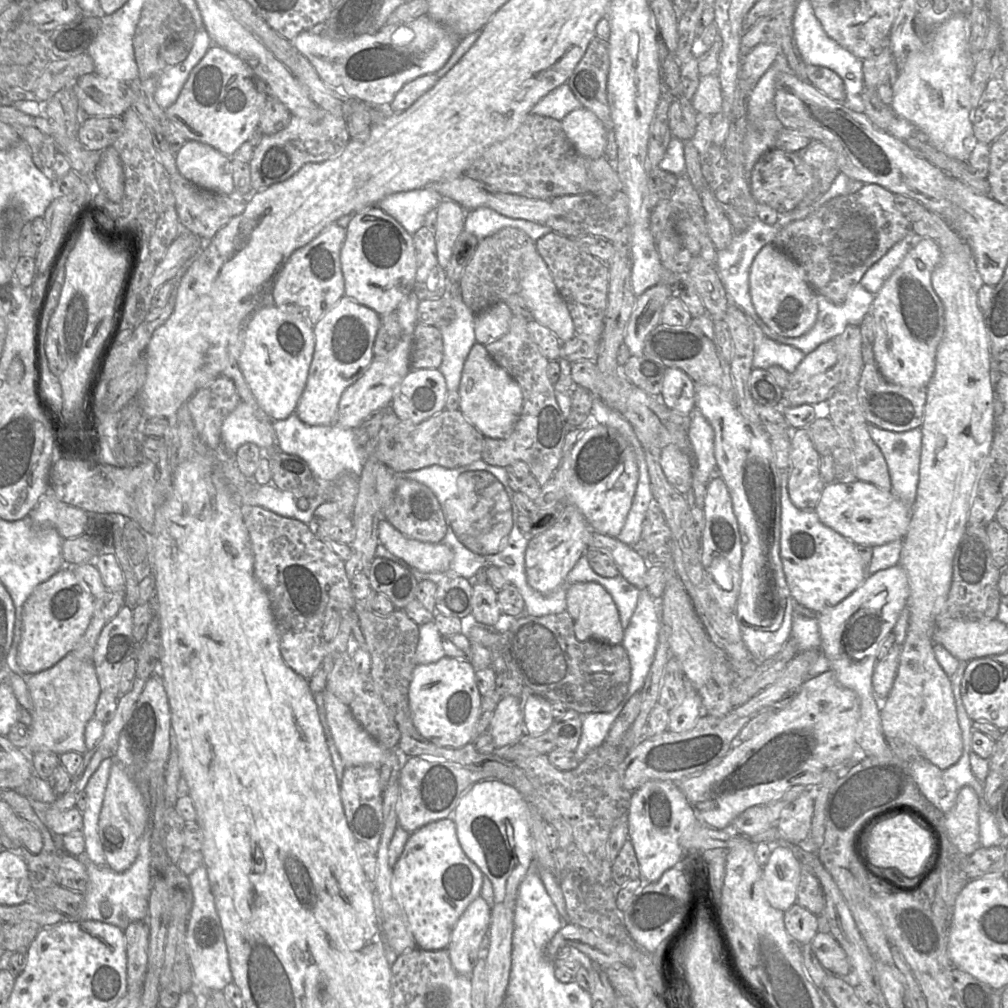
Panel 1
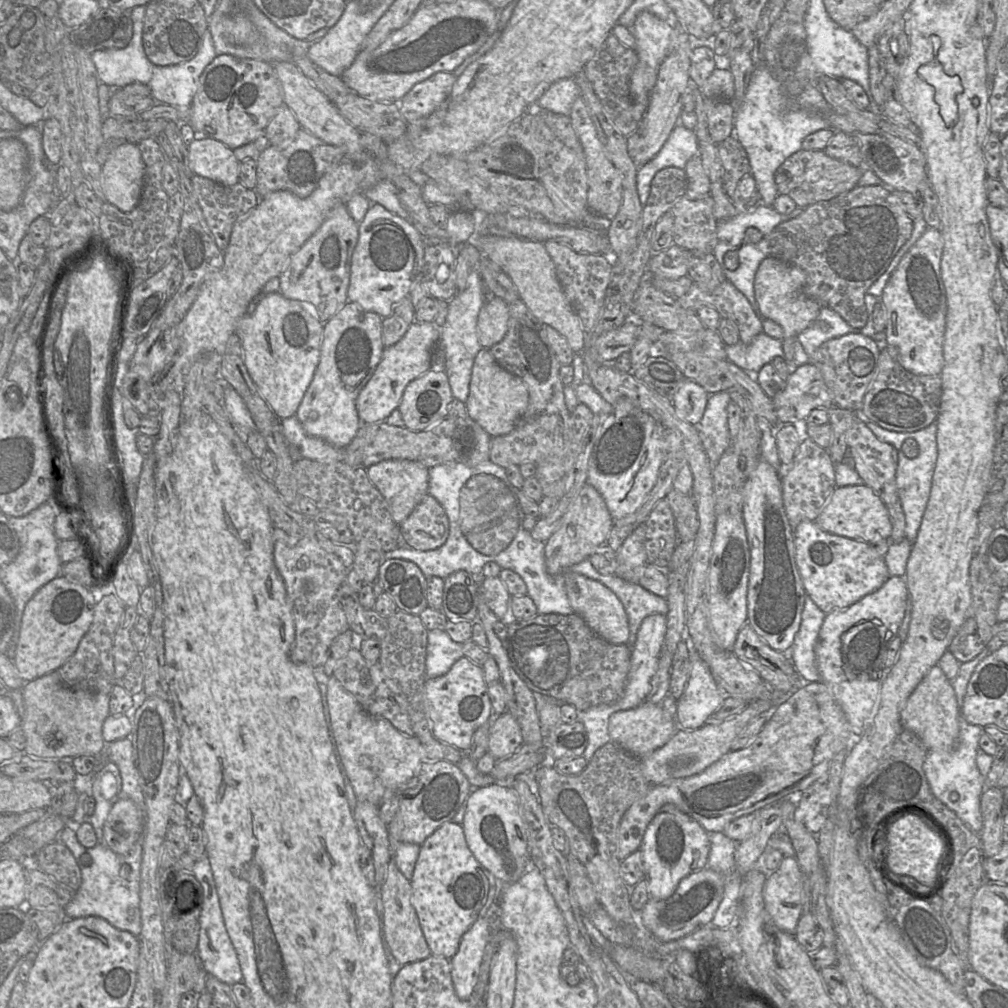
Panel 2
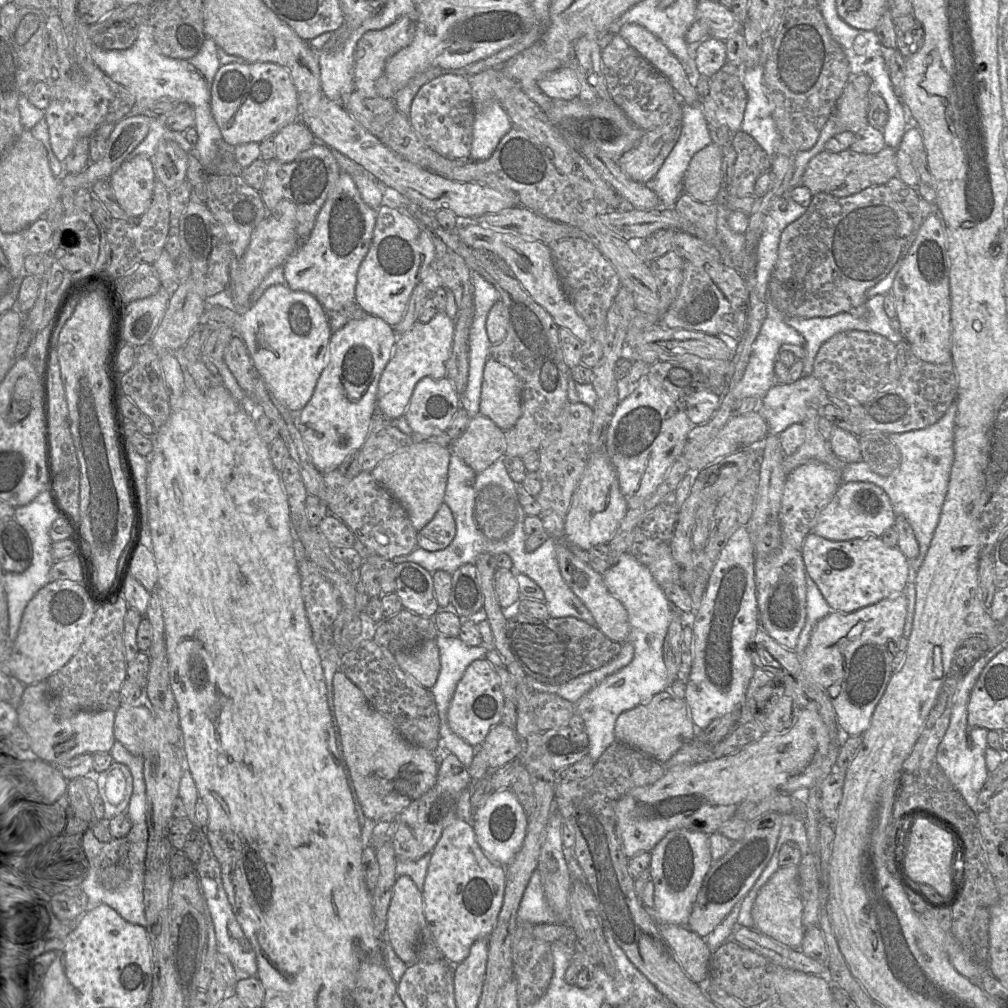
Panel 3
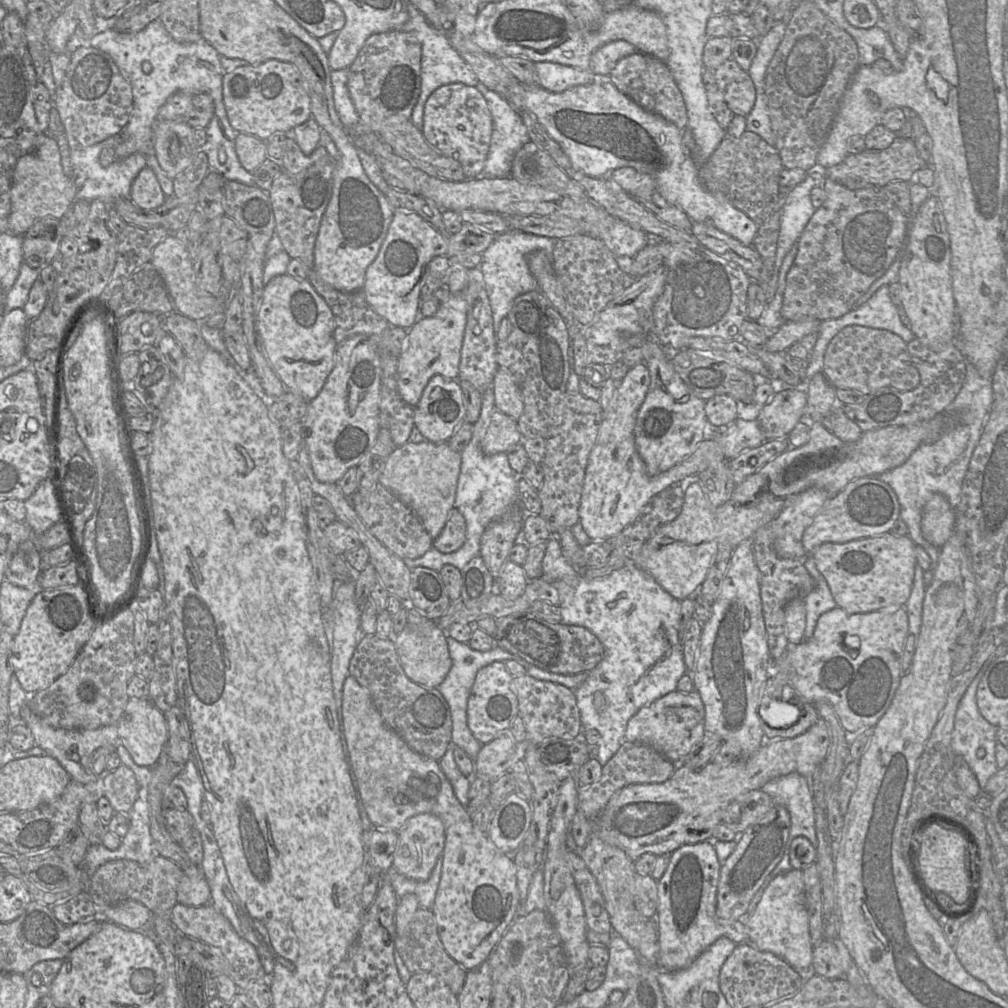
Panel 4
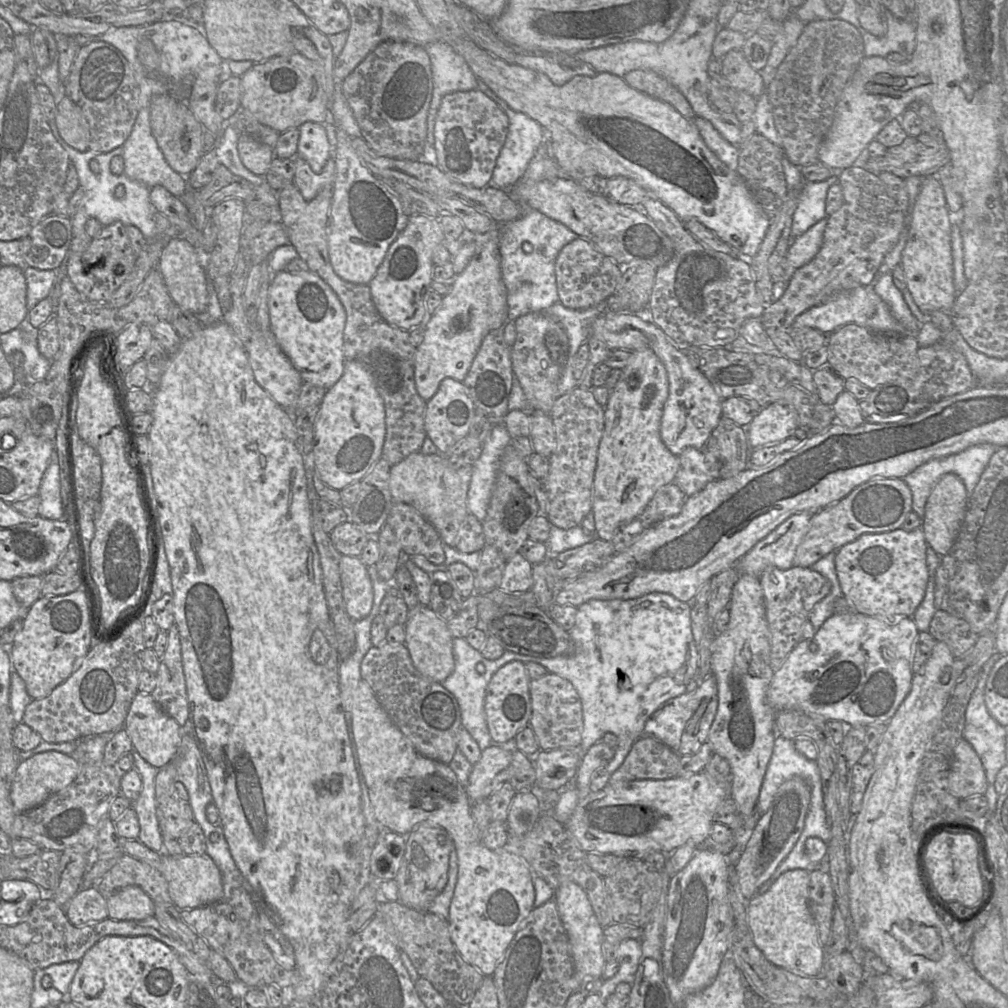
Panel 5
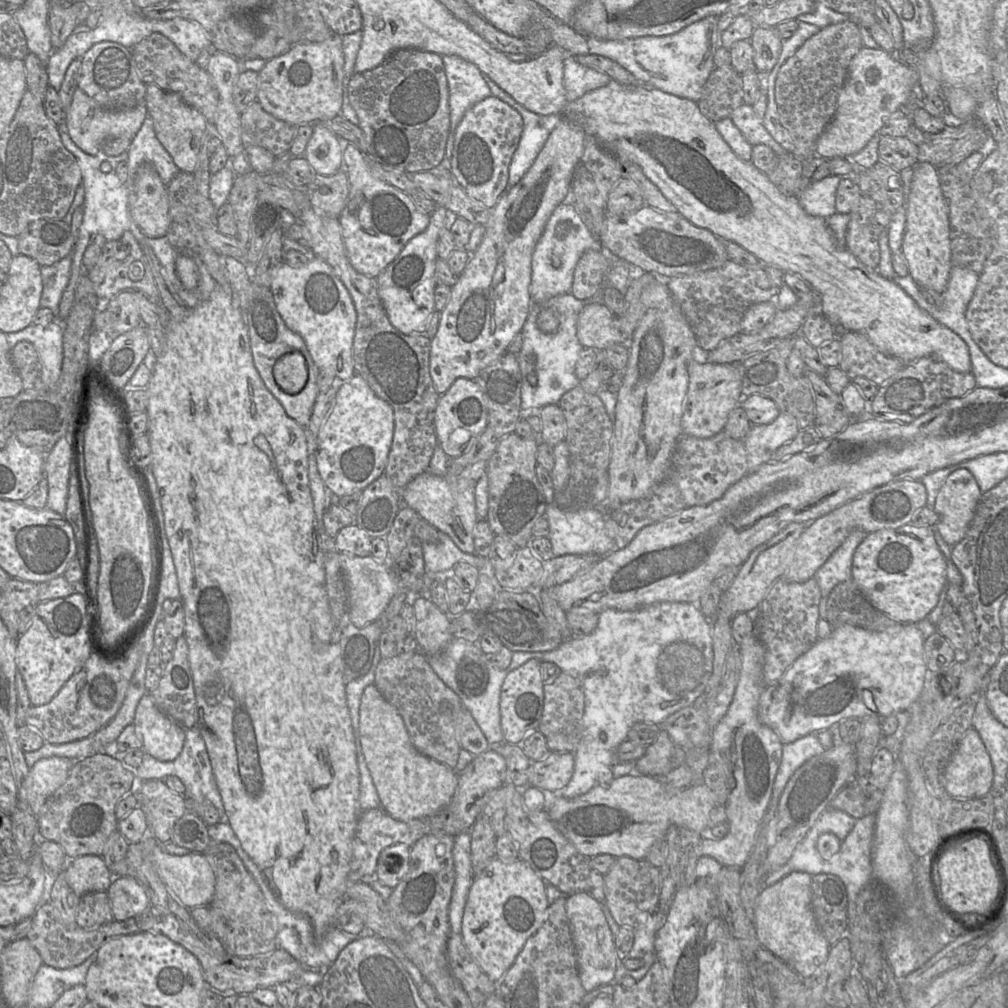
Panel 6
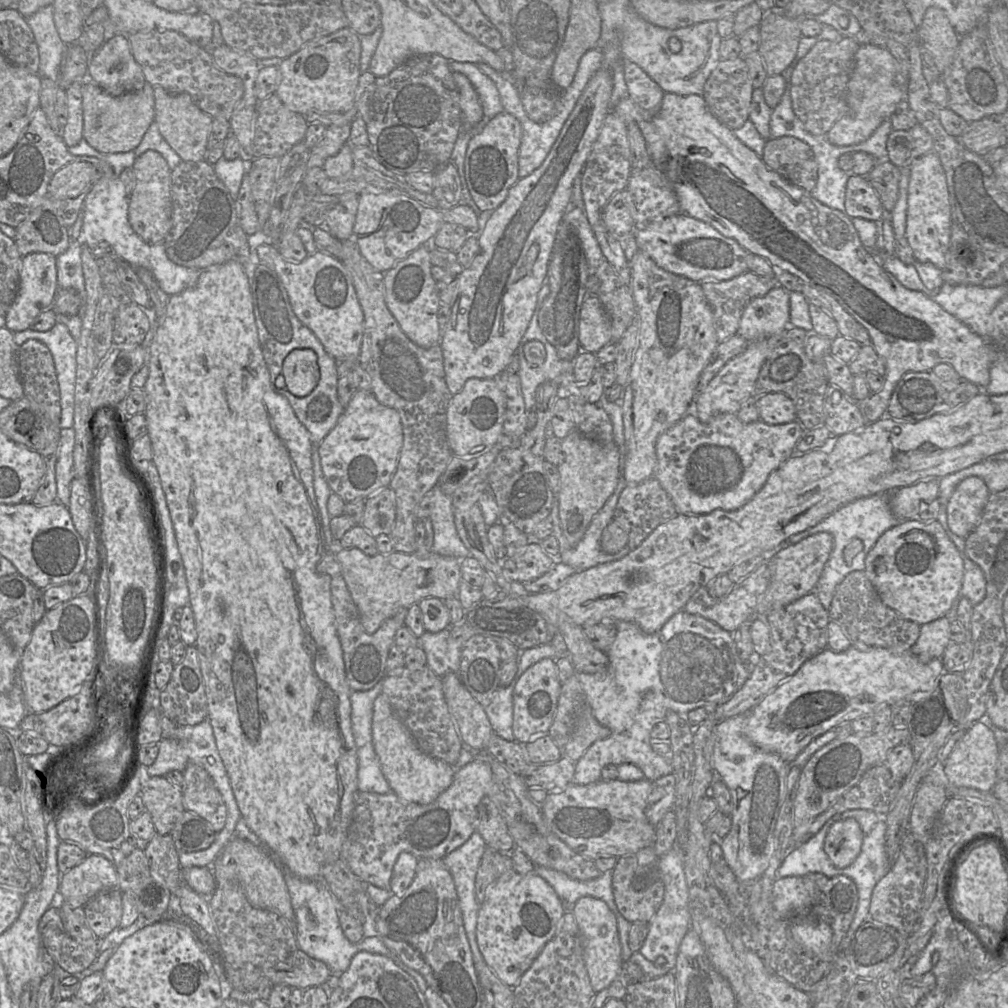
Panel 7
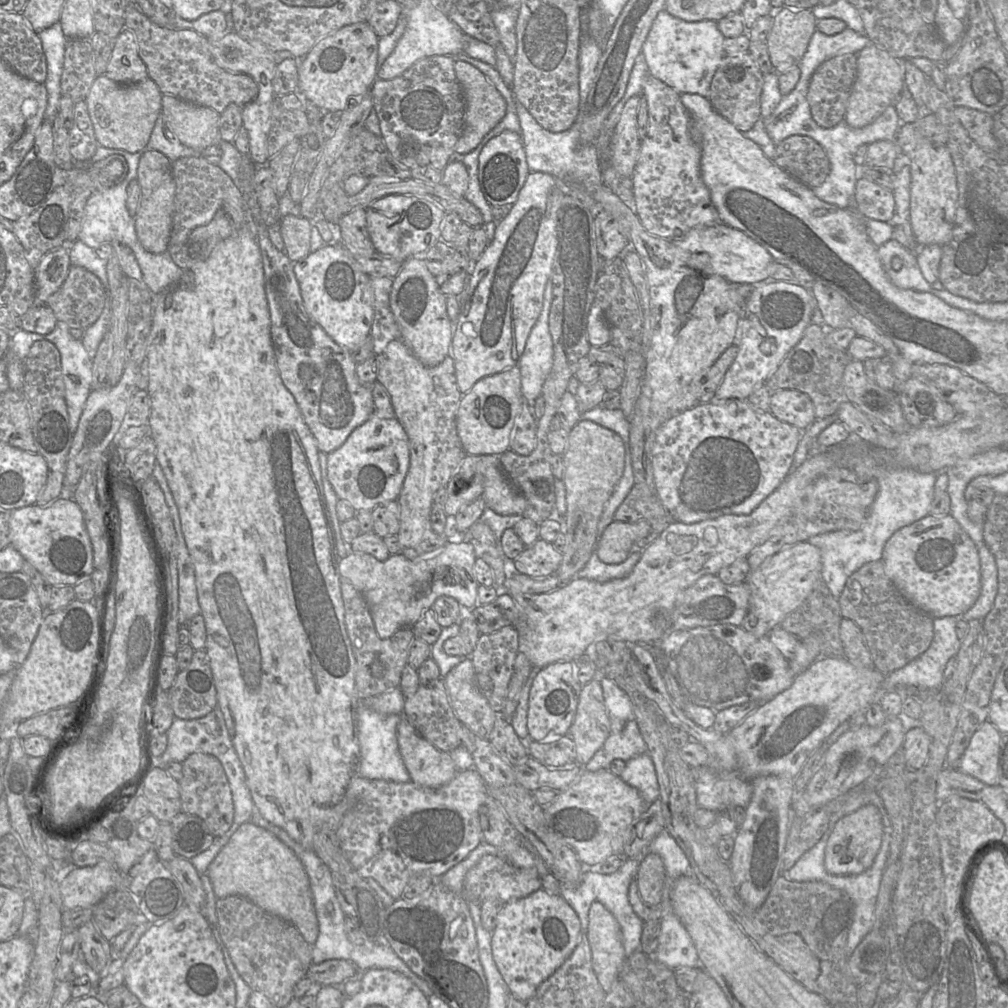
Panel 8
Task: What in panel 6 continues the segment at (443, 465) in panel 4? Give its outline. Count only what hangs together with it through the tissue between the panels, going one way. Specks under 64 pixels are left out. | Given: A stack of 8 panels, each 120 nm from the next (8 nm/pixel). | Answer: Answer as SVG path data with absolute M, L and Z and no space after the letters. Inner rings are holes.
M426 471L407 484L400 495L401 503L415 510L438 531L447 534L460 550L475 554L473 528L479 519L475 505L475 485L474 481L463 477L438 476Z

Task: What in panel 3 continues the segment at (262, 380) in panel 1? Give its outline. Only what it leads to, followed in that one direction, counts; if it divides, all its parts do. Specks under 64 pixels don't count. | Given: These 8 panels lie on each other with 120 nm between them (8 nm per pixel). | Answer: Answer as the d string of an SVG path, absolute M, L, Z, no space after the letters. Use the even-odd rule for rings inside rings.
M286 284L272 285L245 310L222 305L206 306L201 322L230 326L235 335L245 343L257 375L264 380L275 398L292 412L300 412L306 406L326 366L332 335L326 311L313 295L304 291L293 291Z

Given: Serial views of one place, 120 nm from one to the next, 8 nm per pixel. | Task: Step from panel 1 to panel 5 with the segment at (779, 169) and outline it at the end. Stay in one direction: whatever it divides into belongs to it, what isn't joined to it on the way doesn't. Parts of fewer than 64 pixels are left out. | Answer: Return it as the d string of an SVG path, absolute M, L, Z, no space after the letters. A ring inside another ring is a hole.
M940 134L907 136L898 146L888 148L884 155L870 157L863 168L879 175L890 172L902 179L932 175L950 160L950 152Z

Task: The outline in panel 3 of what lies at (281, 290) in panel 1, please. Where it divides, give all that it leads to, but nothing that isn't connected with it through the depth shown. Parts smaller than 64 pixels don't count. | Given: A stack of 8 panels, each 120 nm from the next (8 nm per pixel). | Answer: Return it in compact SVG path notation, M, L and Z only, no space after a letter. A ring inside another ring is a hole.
M341 172L317 216L307 241L298 247L284 263L285 284L293 291L304 291L313 295L325 311L341 310L354 302L357 272L368 253L376 218L377 211L362 200L353 177Z

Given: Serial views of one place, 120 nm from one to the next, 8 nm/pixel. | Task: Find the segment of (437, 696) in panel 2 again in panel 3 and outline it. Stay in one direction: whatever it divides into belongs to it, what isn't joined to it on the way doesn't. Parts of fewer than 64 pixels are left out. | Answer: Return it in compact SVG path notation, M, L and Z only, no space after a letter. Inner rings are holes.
M485 659L469 664L458 682L447 712L450 729L473 747L480 747L488 732L501 723L504 694L495 668Z

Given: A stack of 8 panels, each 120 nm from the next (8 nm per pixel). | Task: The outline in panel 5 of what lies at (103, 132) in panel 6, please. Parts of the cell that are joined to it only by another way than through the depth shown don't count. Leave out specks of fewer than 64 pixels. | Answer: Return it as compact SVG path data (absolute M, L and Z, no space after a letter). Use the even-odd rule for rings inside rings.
M68 97L57 104L54 120L60 136L72 148L86 152L89 150L89 130L81 109Z

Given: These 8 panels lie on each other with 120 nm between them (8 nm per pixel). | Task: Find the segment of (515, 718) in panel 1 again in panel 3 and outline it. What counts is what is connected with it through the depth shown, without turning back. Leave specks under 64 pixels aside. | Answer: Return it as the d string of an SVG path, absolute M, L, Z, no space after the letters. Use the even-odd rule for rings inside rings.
M502 723L491 728L481 746L474 748L484 750L491 771L518 759L520 752L516 732Z

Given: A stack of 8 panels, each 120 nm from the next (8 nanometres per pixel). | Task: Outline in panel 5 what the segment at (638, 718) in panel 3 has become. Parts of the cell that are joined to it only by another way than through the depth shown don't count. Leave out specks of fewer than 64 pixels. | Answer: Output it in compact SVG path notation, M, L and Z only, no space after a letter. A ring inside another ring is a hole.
M712 675L699 680L697 688L685 692L656 711L645 723L644 734L655 737L679 756L695 754L708 741L718 706L717 684Z

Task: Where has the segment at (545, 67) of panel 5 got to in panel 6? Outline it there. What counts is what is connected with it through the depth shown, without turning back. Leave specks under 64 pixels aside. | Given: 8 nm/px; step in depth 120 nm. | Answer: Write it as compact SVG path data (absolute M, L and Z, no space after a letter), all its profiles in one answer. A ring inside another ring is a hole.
M575 55L565 56L563 86L568 101L574 101L587 92L606 86L611 80L607 74L579 64Z

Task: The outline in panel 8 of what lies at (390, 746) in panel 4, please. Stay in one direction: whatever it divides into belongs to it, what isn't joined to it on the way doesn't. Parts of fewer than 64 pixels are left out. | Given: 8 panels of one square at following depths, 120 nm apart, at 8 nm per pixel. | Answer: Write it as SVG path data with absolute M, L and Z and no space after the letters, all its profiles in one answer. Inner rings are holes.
M401 717L397 743L411 782L424 788L438 788L454 778L456 769L449 753L442 752L423 738ZM540 888L524 898L505 903L491 933L491 948L509 991L527 1002L537 987L572 954L580 935L580 920L560 895L551 895Z

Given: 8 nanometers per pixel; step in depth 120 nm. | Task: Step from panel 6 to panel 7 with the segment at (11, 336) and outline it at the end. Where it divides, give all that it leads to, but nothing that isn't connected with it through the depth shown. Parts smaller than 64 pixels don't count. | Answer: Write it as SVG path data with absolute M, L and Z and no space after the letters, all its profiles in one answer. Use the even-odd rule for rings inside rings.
M57 322L46 332L35 331L31 328L13 332L13 340L18 347L29 339L43 343L52 354L60 390L60 427L61 429L73 428L77 340L72 337L68 327L61 322Z

